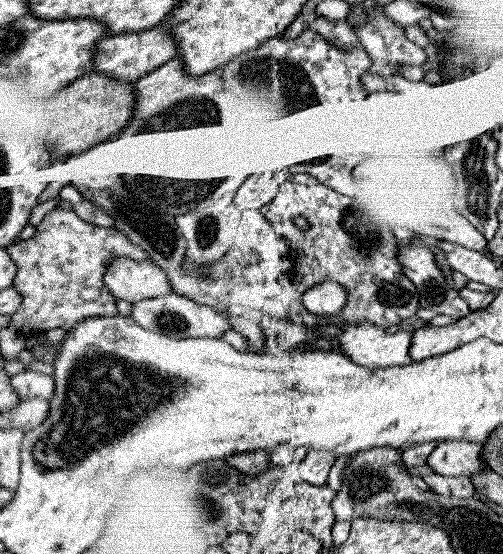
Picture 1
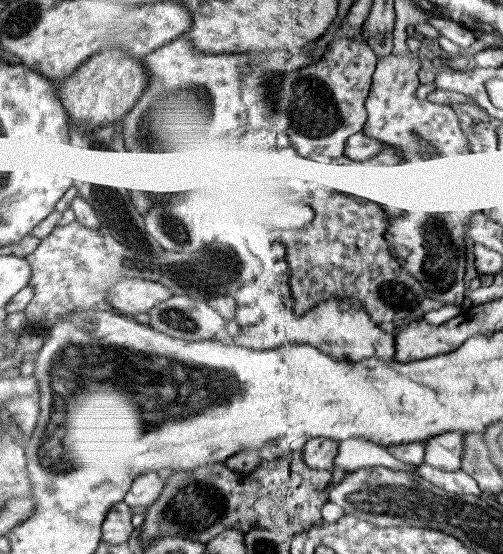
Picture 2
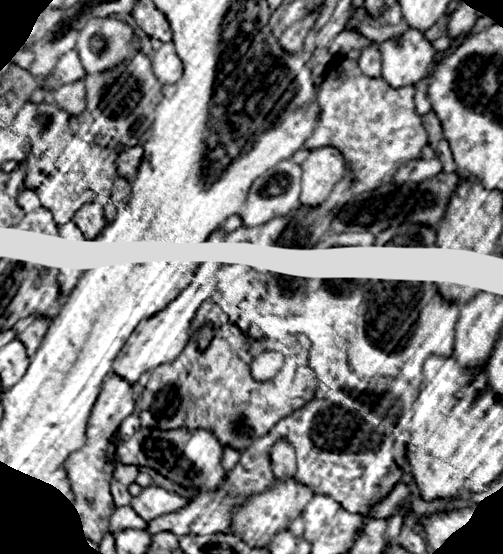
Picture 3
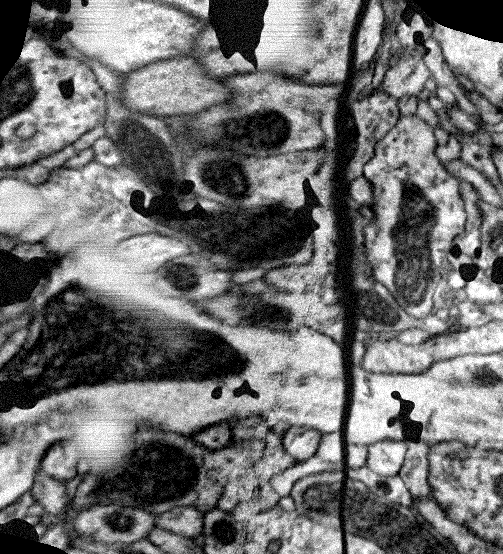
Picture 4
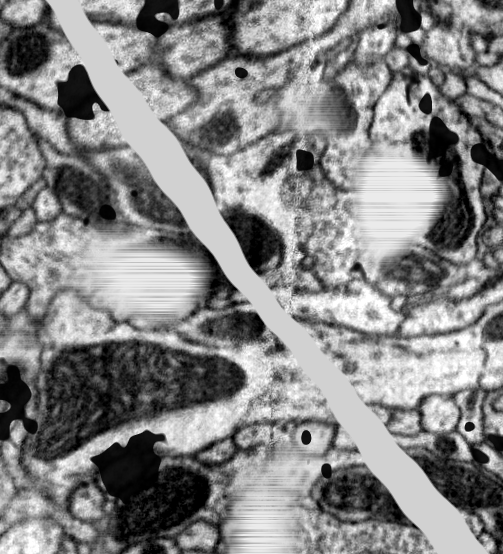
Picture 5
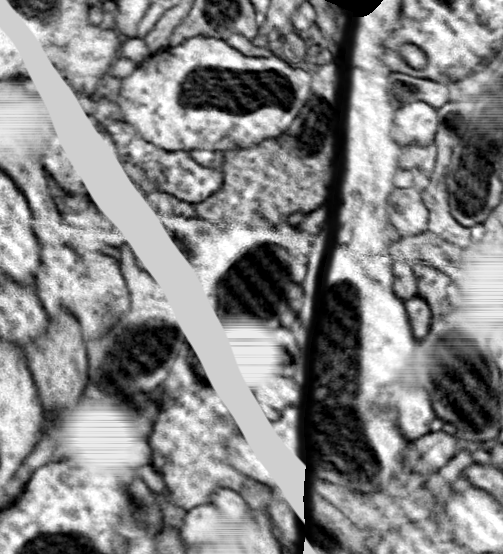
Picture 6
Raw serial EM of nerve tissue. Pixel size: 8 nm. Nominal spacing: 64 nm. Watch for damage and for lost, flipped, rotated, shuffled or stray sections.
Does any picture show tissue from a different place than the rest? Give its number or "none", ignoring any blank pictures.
none

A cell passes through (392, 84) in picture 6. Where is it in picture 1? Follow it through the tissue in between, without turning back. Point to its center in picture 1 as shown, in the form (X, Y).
(494, 487)

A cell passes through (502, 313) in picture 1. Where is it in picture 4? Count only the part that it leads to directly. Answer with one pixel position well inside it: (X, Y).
(392, 357)

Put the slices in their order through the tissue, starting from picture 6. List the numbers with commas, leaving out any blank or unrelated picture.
6, 5, 4, 2, 3, 1

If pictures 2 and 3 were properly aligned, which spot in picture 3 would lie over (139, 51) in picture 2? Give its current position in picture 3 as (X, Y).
(464, 316)

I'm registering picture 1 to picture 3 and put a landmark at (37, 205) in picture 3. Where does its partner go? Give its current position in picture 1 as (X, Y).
(336, 519)

